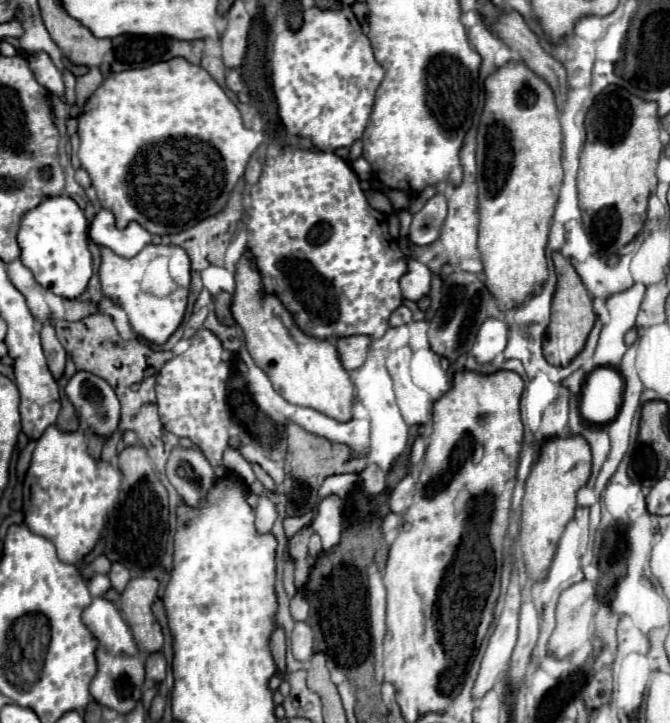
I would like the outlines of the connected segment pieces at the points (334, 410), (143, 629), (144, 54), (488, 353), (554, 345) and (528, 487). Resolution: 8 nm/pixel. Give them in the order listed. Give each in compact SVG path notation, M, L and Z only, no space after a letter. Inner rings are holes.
M246 247L236 263L236 293L232 299L234 321L242 327L248 351L254 363L268 375L274 389L294 405L318 409L338 421L352 417L350 407L354 401L354 387L346 369L338 359L336 345L328 339L306 335L294 321L292 313L282 305L278 295L266 293L262 277Z
M136 577L122 591L122 599L118 605L120 611L124 613L124 619L130 625L130 631L134 635L138 649L148 653L160 651L164 645L162 627L158 625L152 613L156 591L158 591L158 579Z
M120 35L112 39L114 45L114 61L110 69L124 71L134 67L148 67L156 61L168 61L172 57L184 57L186 61L198 65L204 51L204 41L178 41L172 37L134 37Z
M500 317L486 319L478 329L472 355L480 363L488 363L506 349L506 343L508 343L508 323Z
M554 253L552 261L554 261L554 267L556 267L558 283L556 283L556 291L554 291L554 297L552 297L552 319L550 319L550 325L546 329L542 347L544 347L544 357L550 363L568 365L574 359L574 355L582 351L582 347L586 343L586 337L588 337L588 333L590 333L590 329L596 321L596 313L592 309L590 293L584 287L582 279L578 277L570 259L566 259L562 253Z
M582 435L568 437L550 437L544 439L538 447L538 455L532 463L532 471L524 483L524 501L522 501L522 553L524 567L530 579L538 581L548 573L552 563L558 539L566 523L576 511L576 491L588 481L592 465L590 445Z

